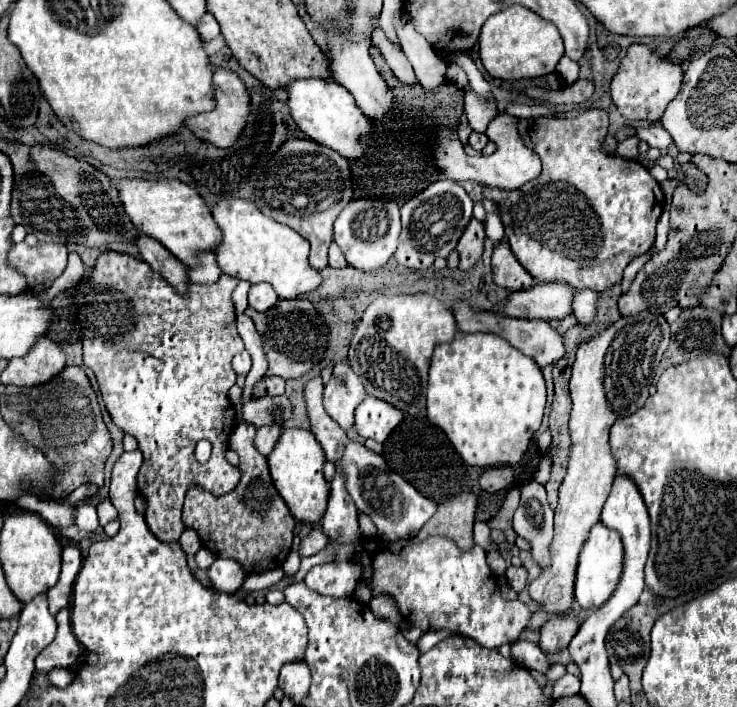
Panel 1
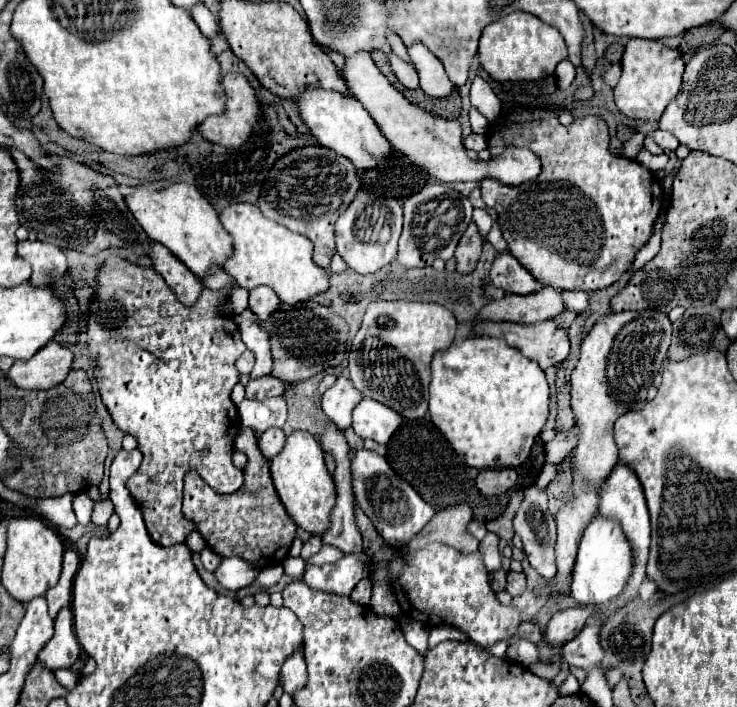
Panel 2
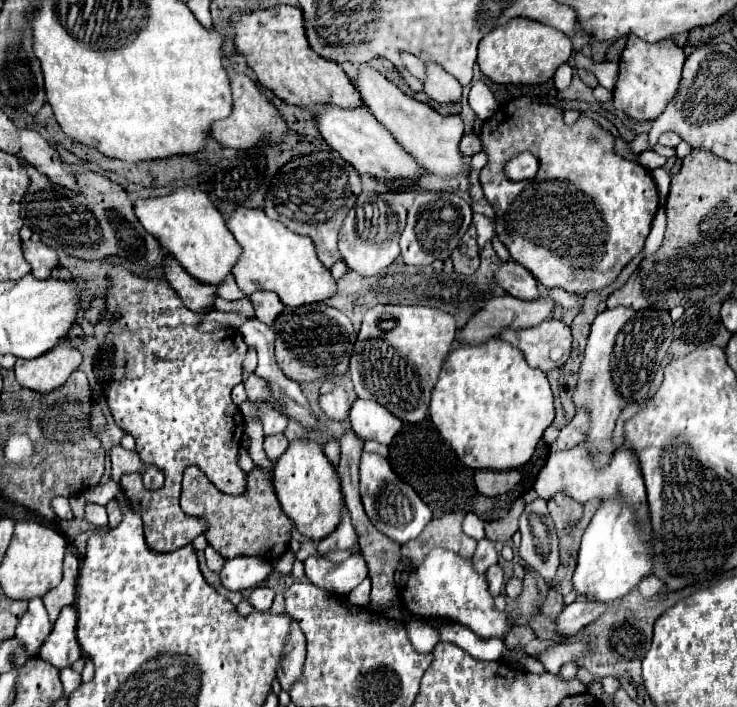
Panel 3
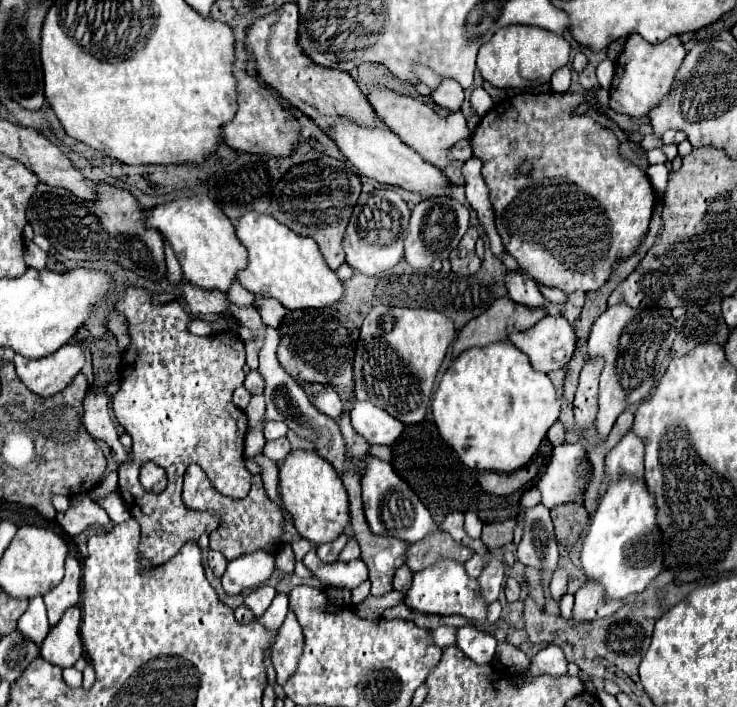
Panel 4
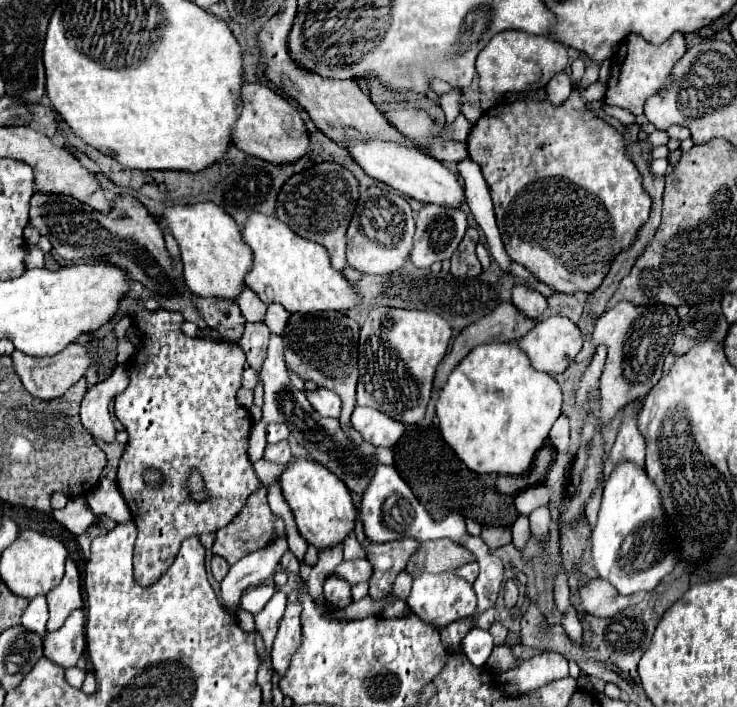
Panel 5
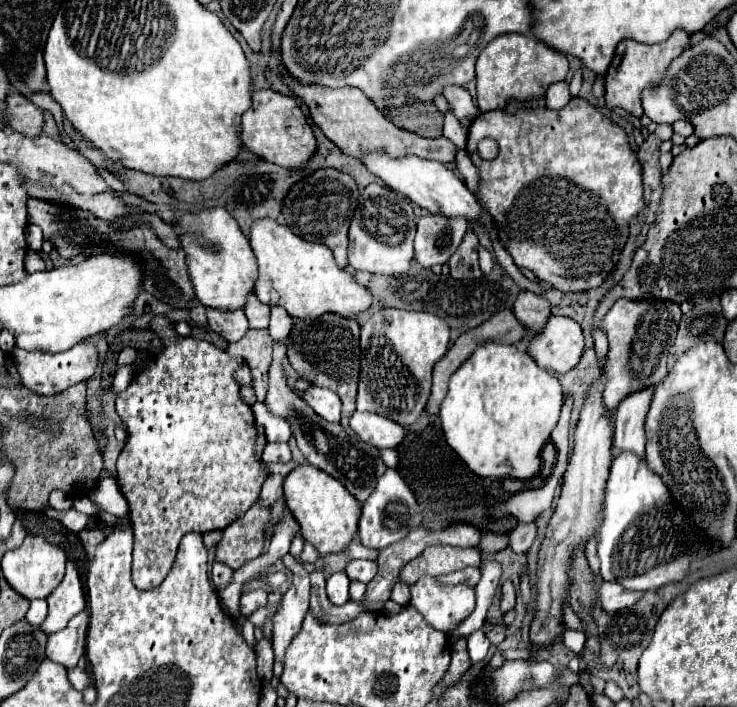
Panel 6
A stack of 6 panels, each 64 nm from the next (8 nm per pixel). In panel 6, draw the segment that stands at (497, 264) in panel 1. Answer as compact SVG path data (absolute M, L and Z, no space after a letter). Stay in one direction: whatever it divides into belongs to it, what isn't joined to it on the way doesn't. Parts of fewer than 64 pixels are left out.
M524 290L518 294L514 302L514 314L530 330L530 336L532 336L532 332L536 332L536 328L542 328L544 320L548 320L550 302L538 294Z

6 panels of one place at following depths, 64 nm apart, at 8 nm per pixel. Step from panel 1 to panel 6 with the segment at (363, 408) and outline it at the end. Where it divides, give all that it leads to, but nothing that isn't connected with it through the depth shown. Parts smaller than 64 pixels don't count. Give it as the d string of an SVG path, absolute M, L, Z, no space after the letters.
M354 412L350 428L368 444L376 448L396 448L404 438L404 426L378 416L376 412Z

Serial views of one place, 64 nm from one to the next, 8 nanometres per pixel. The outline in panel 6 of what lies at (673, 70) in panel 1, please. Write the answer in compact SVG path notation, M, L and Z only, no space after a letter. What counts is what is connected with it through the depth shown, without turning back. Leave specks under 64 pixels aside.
M676 30L666 42L660 44L642 44L636 40L624 40L616 46L616 56L614 62L610 64L608 72L606 72L606 106L614 108L620 106L624 110L628 110L630 114L634 114L636 118L642 116L642 92L646 88L654 88L662 78L664 72L668 70L668 64L680 56L686 48L690 46L690 34L684 30Z

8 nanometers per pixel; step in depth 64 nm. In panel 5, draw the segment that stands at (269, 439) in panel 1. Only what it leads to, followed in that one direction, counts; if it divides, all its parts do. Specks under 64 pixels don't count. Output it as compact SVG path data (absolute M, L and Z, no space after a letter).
M282 440L282 442L276 442L276 444L268 444L266 450L264 450L264 460L276 462L276 464L288 464L292 460L288 440Z

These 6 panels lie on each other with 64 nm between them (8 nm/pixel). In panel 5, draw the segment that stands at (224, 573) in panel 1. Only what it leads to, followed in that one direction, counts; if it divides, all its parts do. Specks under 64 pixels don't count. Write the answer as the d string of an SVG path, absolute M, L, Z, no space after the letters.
M276 538L270 546L260 548L230 566L226 578L222 580L222 598L228 604L228 610L236 610L234 604L240 602L240 596L246 588L258 586L274 574L280 556L286 552L286 548L286 538Z

